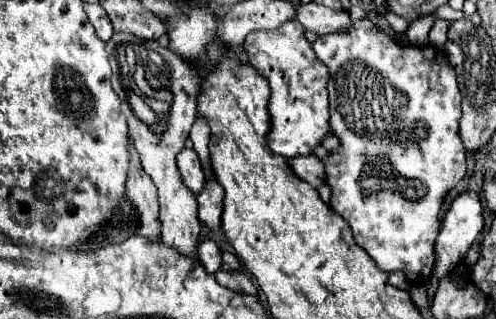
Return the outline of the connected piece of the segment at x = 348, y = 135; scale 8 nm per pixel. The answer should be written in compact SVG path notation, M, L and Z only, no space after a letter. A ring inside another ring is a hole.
M357 20L349 32L335 32L331 36L317 36L317 40L311 44L317 60L321 60L329 68L329 80L327 80L327 90L329 90L329 128L335 138L339 138L339 148L329 154L329 158L323 160L325 164L325 174L327 174L327 184L331 188L331 202L329 206L341 214L351 230L355 242L375 260L375 264L383 272L393 272L401 270L411 284L419 284L429 280L435 264L435 238L439 232L439 210L443 206L445 194L467 176L467 152L465 146L461 144L459 136L459 118L461 118L461 92L455 80L453 66L447 62L447 56L443 50L433 48L433 46L399 46L395 40L385 36L383 32L375 30L375 26L369 20ZM373 160L385 160L389 166L369 166Z

